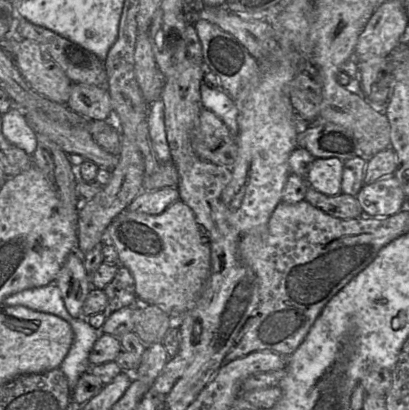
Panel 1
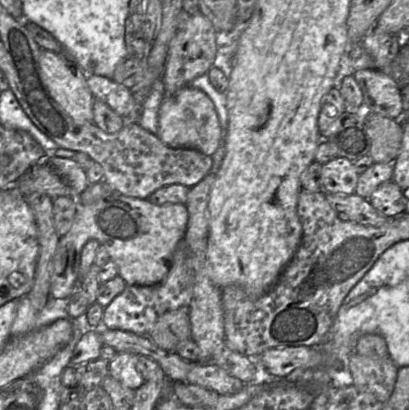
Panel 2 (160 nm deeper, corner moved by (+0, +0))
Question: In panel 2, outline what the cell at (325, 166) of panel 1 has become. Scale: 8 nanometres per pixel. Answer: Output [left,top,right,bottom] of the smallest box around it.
[320,157,359,193]

